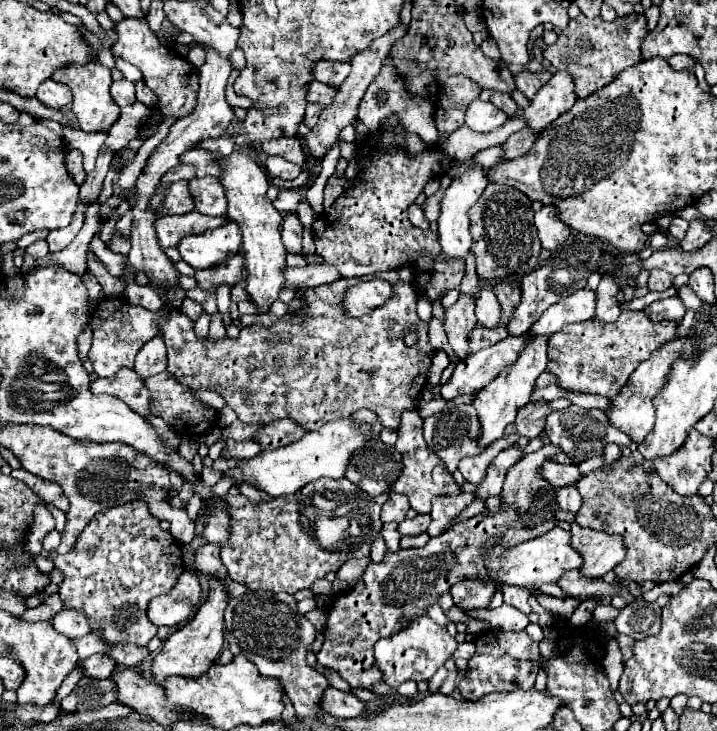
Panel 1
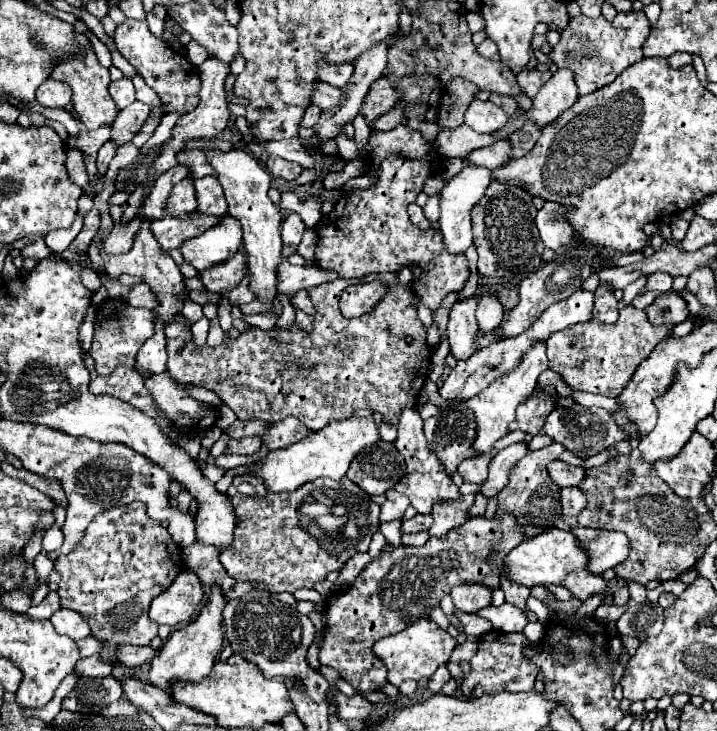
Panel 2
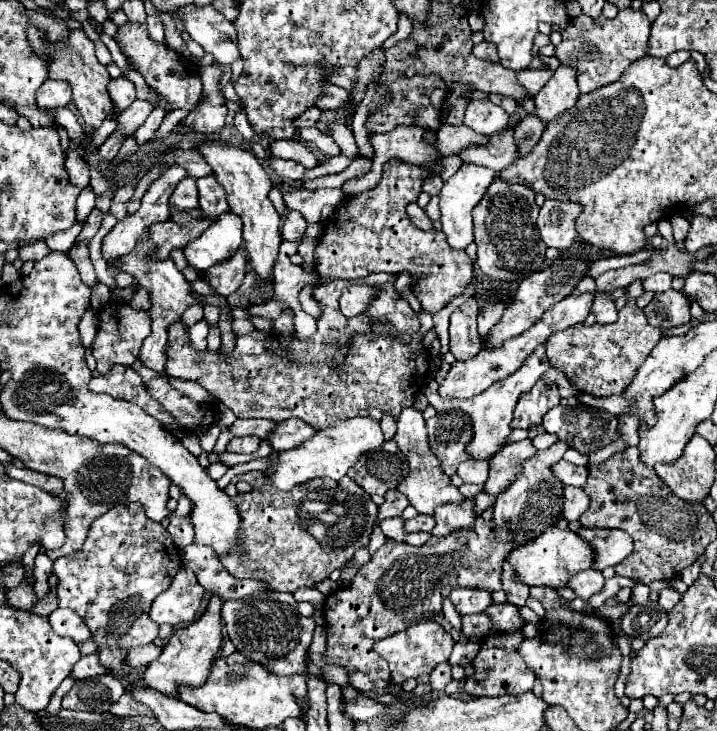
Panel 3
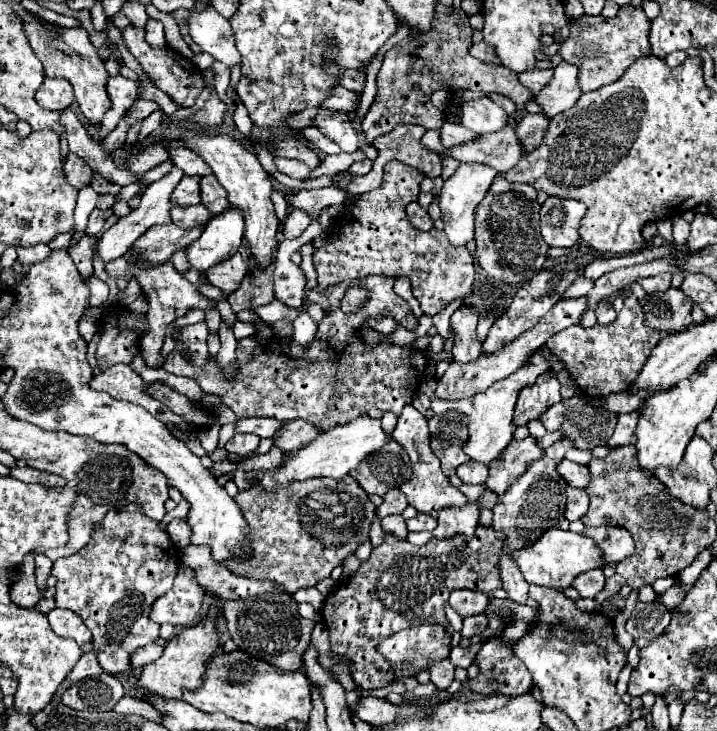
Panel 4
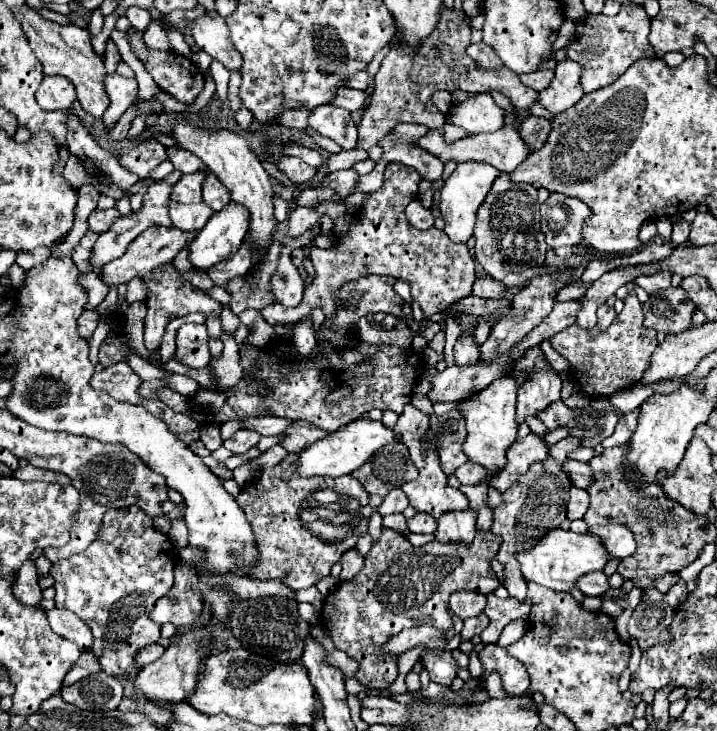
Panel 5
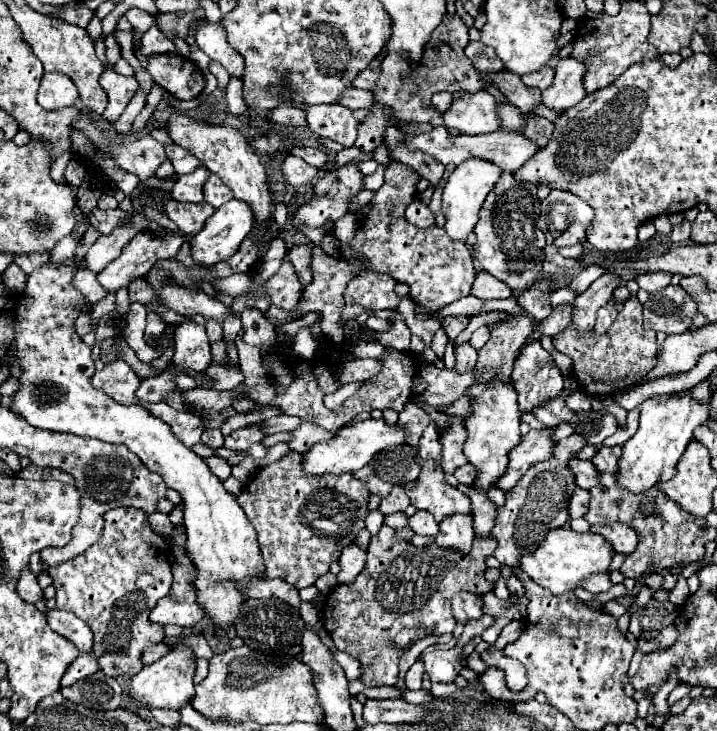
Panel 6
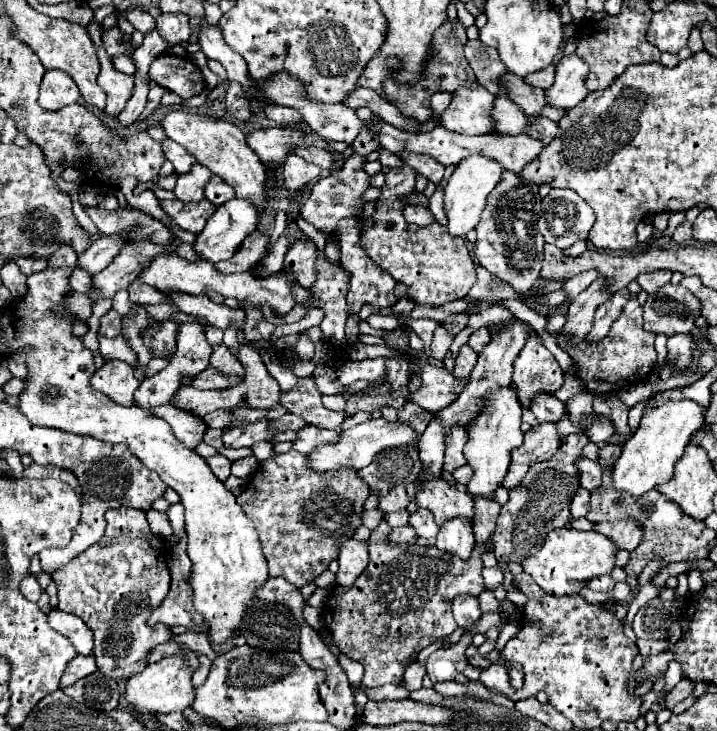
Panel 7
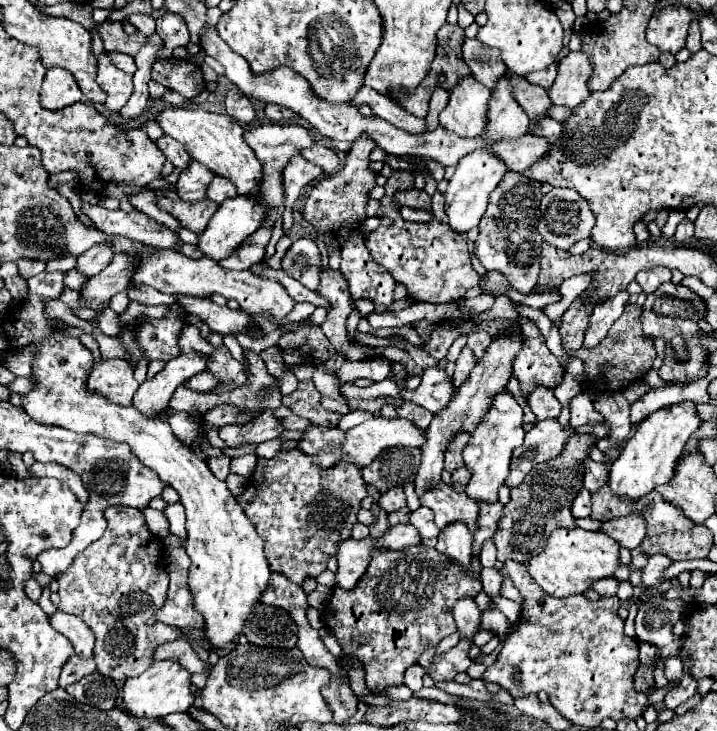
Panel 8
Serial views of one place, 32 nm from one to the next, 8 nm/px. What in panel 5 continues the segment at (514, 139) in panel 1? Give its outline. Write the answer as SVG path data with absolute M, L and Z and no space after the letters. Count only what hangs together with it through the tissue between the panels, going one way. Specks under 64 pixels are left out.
M532 114L526 116L520 122L520 128L518 128L520 138L528 144L530 150L536 150L536 148L544 146L544 140L548 138L548 132L550 132L550 120L540 118L540 116L532 116Z

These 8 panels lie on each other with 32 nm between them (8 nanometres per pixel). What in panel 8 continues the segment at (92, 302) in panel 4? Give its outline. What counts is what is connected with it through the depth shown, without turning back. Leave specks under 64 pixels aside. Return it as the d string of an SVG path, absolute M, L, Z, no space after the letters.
M75 268L66 272L64 275L65 286L80 291L82 286L87 282L87 278L79 273Z

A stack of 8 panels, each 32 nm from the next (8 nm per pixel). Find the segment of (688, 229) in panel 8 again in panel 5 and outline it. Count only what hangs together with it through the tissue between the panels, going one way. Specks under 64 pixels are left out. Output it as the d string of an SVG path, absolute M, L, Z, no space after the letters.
M676 220L674 222L674 232L672 232L672 242L676 246L680 246L688 240L688 234L690 234L690 224L686 220Z

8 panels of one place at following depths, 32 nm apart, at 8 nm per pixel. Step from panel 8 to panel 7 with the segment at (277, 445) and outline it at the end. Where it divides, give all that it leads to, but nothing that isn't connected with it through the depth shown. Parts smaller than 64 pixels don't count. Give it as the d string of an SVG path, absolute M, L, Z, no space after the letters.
M270 441L258 442L251 448L256 459L258 461L263 461L272 456L274 444Z

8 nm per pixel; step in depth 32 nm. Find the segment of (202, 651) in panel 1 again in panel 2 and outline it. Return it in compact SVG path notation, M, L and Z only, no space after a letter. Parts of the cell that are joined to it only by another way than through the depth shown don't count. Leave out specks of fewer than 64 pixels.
M212 586L210 598L206 602L206 606L200 610L200 614L196 616L196 620L192 620L188 626L176 630L160 648L160 652L154 656L150 672L148 672L148 684L156 684L158 688L164 688L166 692L170 690L168 682L172 678L176 680L192 680L192 682L200 682L204 676L208 676L208 670L212 668L212 664L216 664L218 654L222 650L222 642L224 642L224 632L222 632L222 610L226 606L226 598L222 594L222 590L218 586Z

